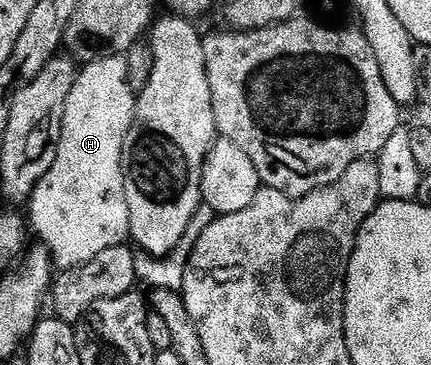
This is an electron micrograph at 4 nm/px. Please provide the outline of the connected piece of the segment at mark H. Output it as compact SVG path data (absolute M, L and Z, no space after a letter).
M122 59L91 61L79 72L72 92L65 100L61 135L58 140L56 159L33 189L28 202L28 221L43 241L45 252L59 270L79 269L84 263L96 259L100 251L123 244L130 237L130 216L124 195L122 178L122 148L128 131L134 125L136 95L128 83L128 67Z

